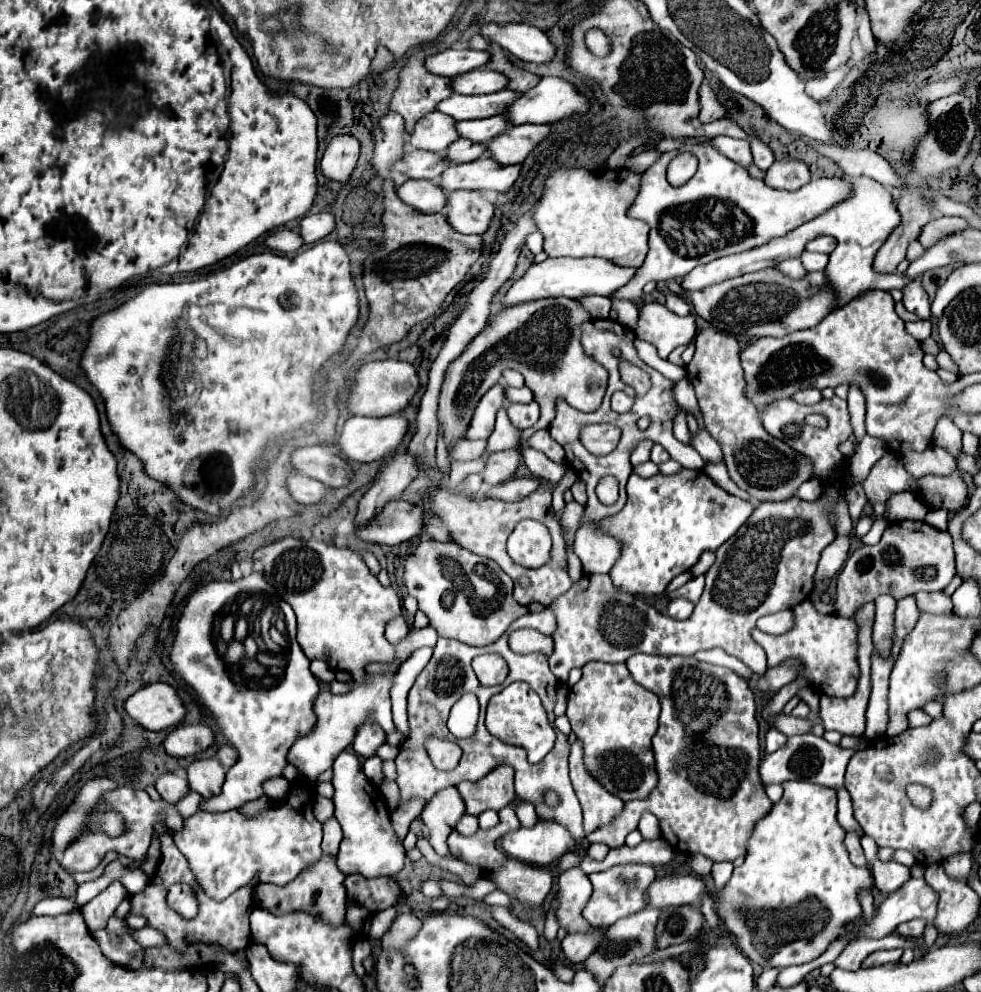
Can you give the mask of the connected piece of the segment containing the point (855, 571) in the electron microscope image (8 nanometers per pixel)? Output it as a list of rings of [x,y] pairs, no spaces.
[[[897,521],[885,529],[877,545],[859,547],[845,561],[837,575],[835,611],[841,617],[851,617],[861,603],[873,601],[881,593],[901,599],[919,591],[943,591],[951,583],[953,575],[955,555],[947,531],[937,531],[923,521]]]

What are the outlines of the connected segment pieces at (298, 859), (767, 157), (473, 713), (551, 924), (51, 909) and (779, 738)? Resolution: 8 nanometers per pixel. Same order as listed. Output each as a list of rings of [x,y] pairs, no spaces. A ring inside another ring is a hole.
[[[303,789],[281,803],[249,817],[239,809],[225,813],[199,811],[185,819],[185,831],[173,833],[177,849],[187,857],[199,885],[217,901],[223,901],[253,879],[285,887],[301,871],[315,865],[321,855],[321,823],[313,815],[313,793]]]
[[[755,137],[750,143],[750,148],[753,156],[753,163],[755,163],[759,169],[767,171],[767,169],[773,165],[773,161],[775,161],[775,155],[773,155],[771,147],[769,147],[767,143],[763,143],[761,139]]]
[[[465,693],[451,709],[447,727],[455,737],[469,737],[475,733],[479,717],[479,701],[473,693]]]
[[[553,901],[553,905],[551,905],[551,909],[549,909],[549,913],[547,913],[545,929],[543,929],[543,937],[545,937],[547,941],[555,941],[555,935],[557,935],[557,929],[559,929],[557,919],[555,919],[555,907],[557,907],[557,901]]]
[[[45,897],[33,907],[33,915],[61,915],[75,911],[77,905],[73,899],[63,899],[63,897]]]
[[[769,729],[769,733],[767,733],[767,737],[765,737],[765,743],[767,743],[767,747],[765,747],[765,753],[773,753],[773,751],[777,751],[777,747],[781,747],[781,743],[785,743],[785,735],[783,733],[779,733],[777,729]]]

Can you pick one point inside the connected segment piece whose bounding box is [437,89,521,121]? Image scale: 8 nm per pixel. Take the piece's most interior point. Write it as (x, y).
(460, 108)

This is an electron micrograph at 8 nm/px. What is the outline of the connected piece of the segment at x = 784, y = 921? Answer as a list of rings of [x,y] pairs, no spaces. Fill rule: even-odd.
[[[785,781],[781,801],[755,823],[747,839],[745,863],[735,867],[725,889],[713,897],[715,911],[723,917],[725,927],[737,937],[741,951],[763,969],[783,969],[817,959],[841,935],[845,925],[861,917],[857,891],[861,887],[871,887],[873,879],[867,867],[859,869],[849,861],[843,847],[845,831],[839,827],[835,815],[837,793],[833,789],[817,787],[813,783]]]

